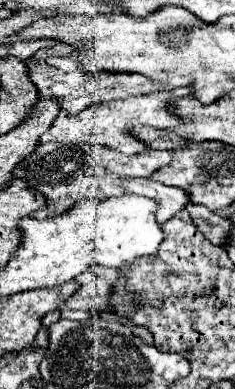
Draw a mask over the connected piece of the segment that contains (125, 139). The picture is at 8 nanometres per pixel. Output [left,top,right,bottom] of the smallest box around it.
[41,88,191,154]

